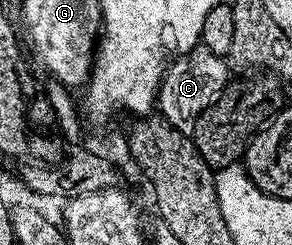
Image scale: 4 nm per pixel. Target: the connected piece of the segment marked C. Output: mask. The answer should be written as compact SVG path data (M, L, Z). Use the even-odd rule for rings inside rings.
M197 46L187 55L178 57L164 72L157 97L158 111L177 131L184 134L194 133L197 117L215 101L215 97L228 83L229 71L224 57L213 54L208 48Z

